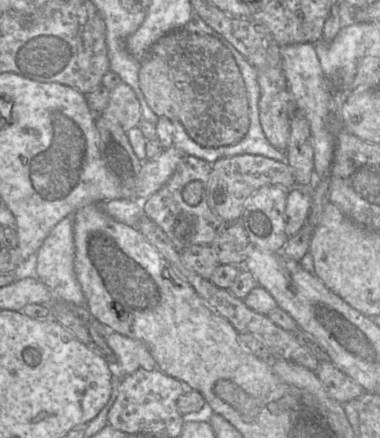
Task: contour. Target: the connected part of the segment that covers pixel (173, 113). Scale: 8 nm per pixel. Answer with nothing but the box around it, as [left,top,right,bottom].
[138,28,249,147]

